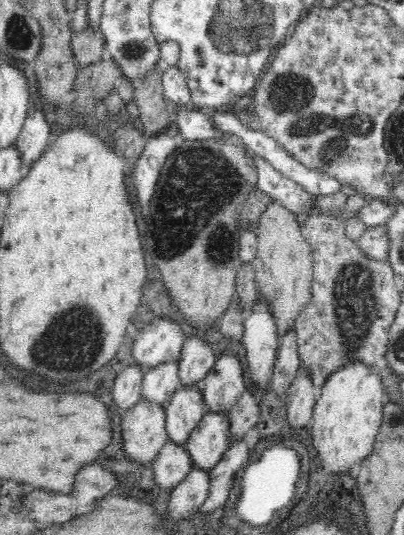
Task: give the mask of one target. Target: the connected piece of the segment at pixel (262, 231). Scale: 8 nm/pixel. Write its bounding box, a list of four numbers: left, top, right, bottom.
[251,203,312,338]

